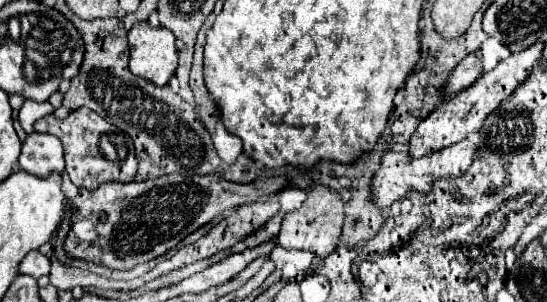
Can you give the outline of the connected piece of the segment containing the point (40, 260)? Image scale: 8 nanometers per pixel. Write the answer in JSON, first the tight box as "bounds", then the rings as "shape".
{"bounds":[18,251,50,279],"shape":[[[40,251],[28,253],[28,255],[24,257],[24,261],[20,263],[18,271],[20,271],[22,275],[30,275],[30,277],[38,279],[38,277],[50,273],[50,259],[48,259],[46,255],[42,255]]]}

